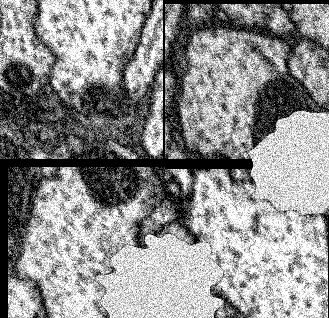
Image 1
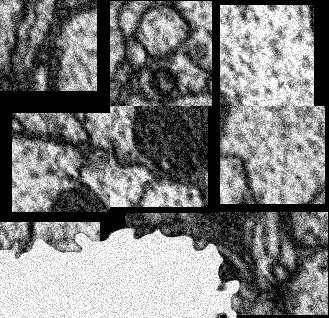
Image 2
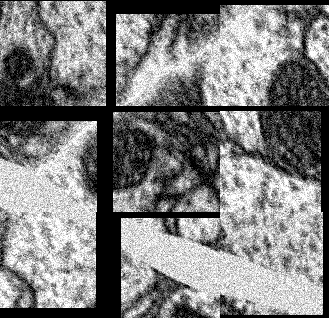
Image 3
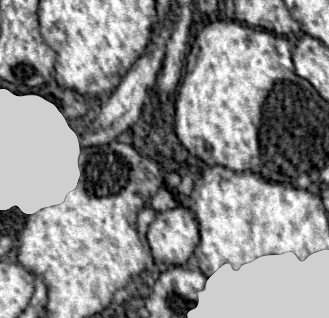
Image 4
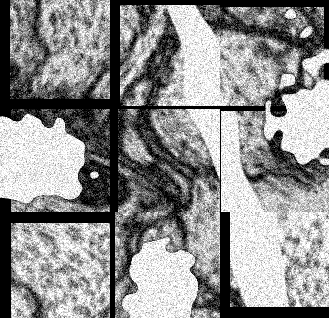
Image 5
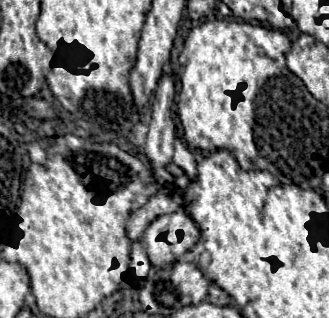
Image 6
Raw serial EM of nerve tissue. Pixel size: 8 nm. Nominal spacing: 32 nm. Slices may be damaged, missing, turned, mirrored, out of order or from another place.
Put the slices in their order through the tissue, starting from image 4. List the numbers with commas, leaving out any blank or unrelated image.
4, 3, 5, 1, 6, 2

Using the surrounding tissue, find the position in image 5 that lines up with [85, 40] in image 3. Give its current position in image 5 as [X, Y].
[76, 54]

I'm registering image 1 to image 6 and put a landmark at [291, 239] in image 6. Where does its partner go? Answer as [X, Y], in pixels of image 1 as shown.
[288, 248]

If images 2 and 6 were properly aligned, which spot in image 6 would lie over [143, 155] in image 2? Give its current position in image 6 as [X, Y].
[264, 159]

